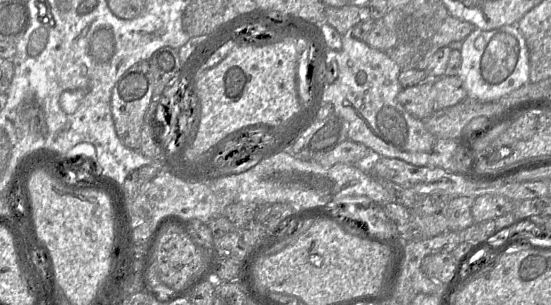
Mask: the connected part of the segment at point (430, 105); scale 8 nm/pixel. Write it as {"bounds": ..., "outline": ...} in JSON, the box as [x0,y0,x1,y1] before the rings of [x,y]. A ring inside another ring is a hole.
{"bounds":[397,80,435,120],"outline":[[[427,80],[415,86],[403,88],[397,100],[412,116],[424,120],[435,110],[434,81]]]}

